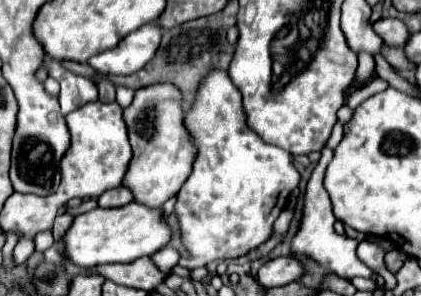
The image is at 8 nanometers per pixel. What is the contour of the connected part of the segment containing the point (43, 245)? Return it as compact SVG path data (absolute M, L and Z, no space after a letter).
M52 229L48 231L42 231L34 237L34 243L36 243L36 251L46 251L48 247L54 245L54 235L52 235Z

